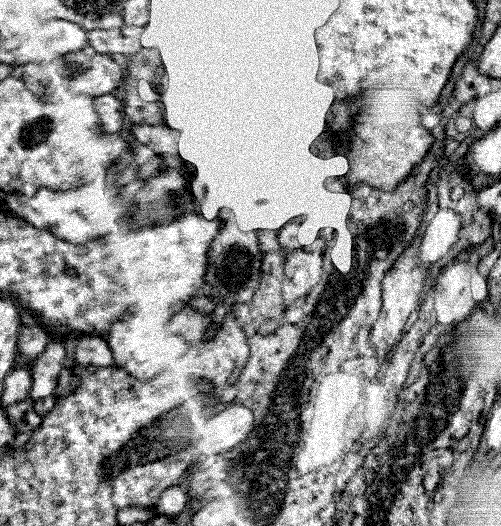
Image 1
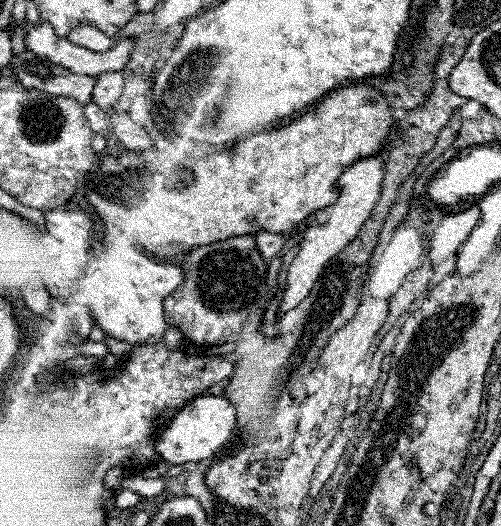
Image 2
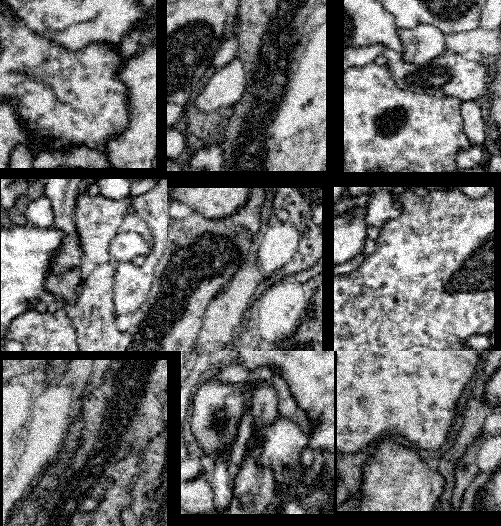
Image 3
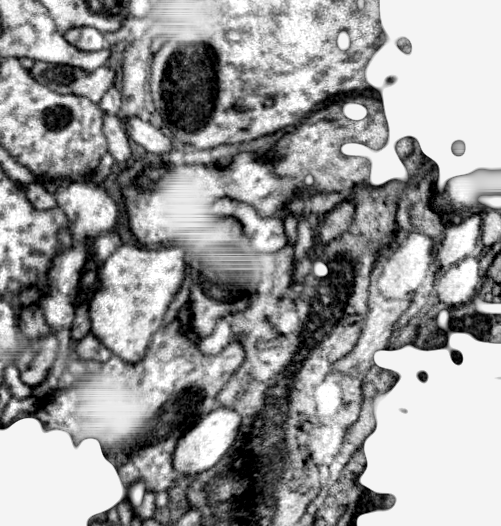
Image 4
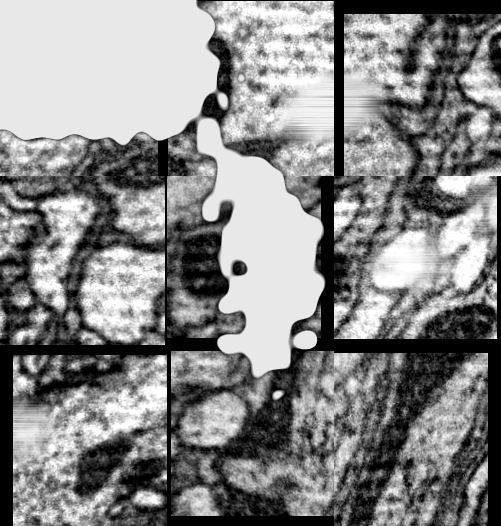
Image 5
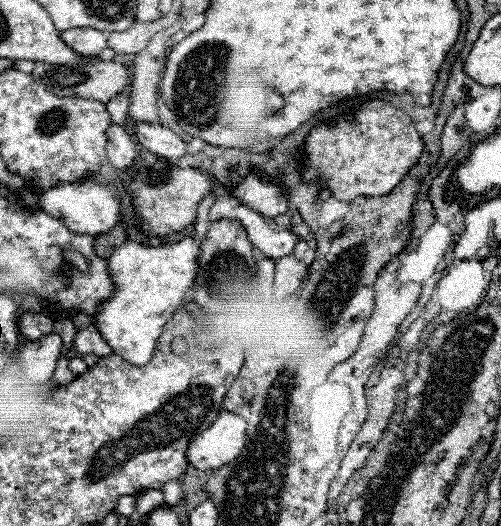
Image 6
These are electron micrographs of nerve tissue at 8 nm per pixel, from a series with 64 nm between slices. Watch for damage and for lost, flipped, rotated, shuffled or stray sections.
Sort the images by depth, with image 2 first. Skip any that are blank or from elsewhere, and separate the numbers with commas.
2, 5, 4, 6, 1, 3

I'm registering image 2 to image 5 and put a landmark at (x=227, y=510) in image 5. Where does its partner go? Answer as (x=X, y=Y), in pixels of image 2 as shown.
(x=217, y=520)

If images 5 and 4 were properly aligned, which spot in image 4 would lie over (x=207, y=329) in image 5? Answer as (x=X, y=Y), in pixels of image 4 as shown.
(x=219, y=340)

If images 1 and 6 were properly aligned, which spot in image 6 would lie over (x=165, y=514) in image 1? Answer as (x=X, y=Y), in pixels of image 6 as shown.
(x=170, y=506)

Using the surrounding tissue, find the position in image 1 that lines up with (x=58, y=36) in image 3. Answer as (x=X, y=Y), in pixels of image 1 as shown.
(x=57, y=230)

